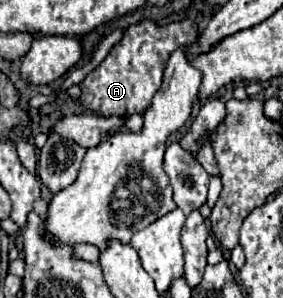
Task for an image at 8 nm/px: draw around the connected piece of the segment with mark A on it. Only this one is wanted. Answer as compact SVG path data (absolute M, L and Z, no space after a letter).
M184 18L160 28L152 20L142 20L128 26L124 38L112 46L108 56L80 82L80 88L84 84L82 106L102 116L144 114L144 110L152 104L152 96L160 90L170 54L176 48L192 44L192 22L194 20Z

